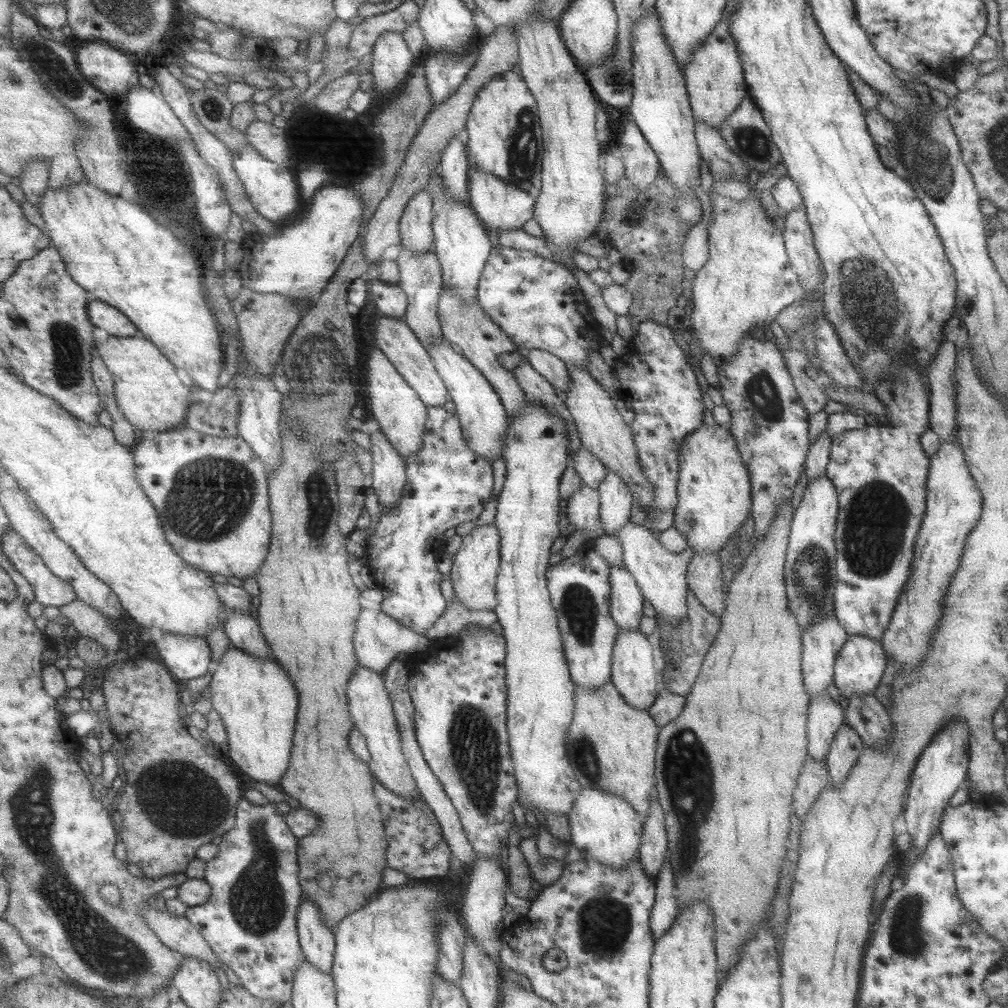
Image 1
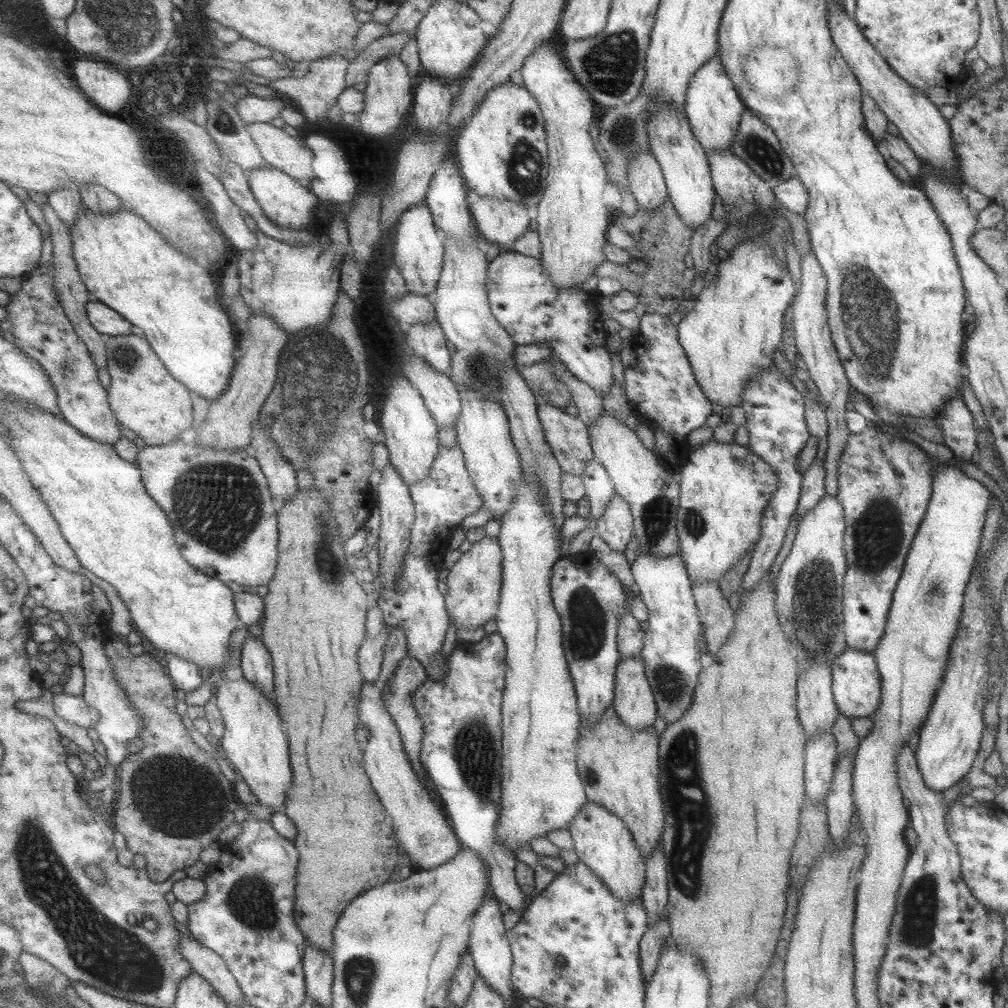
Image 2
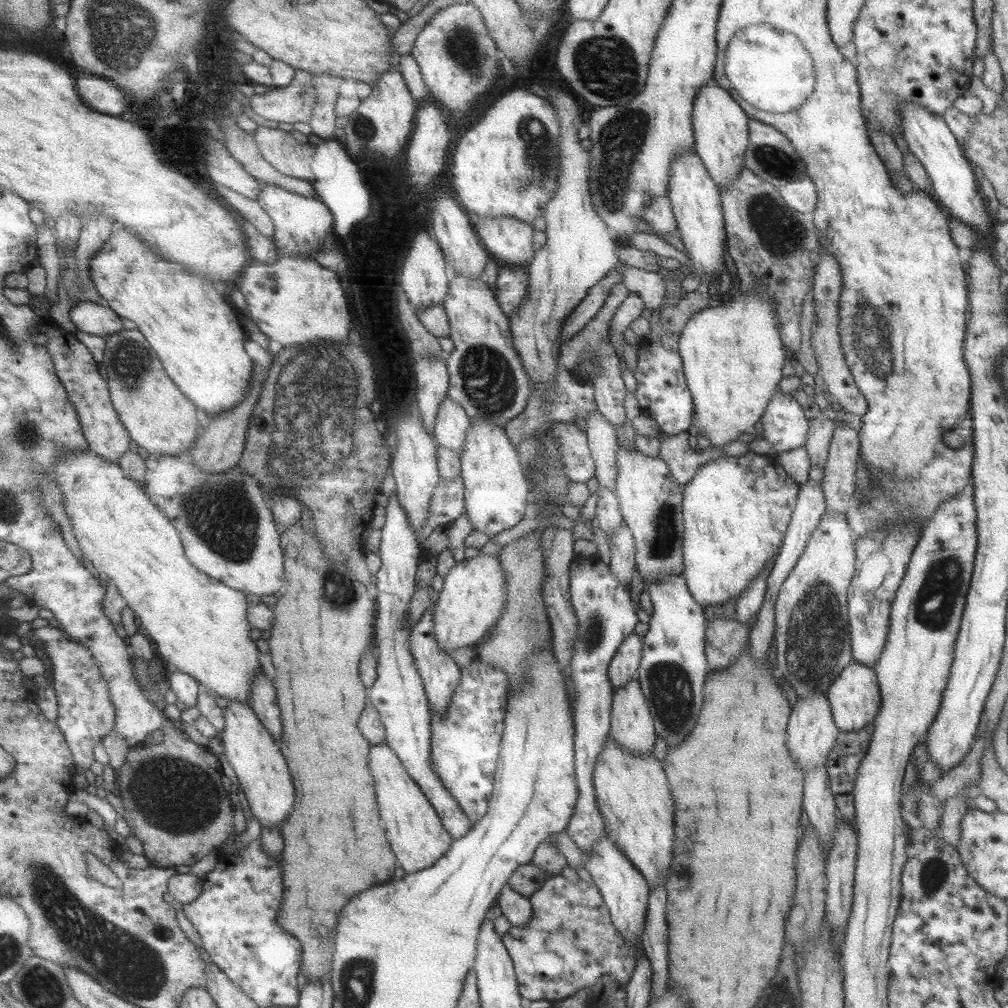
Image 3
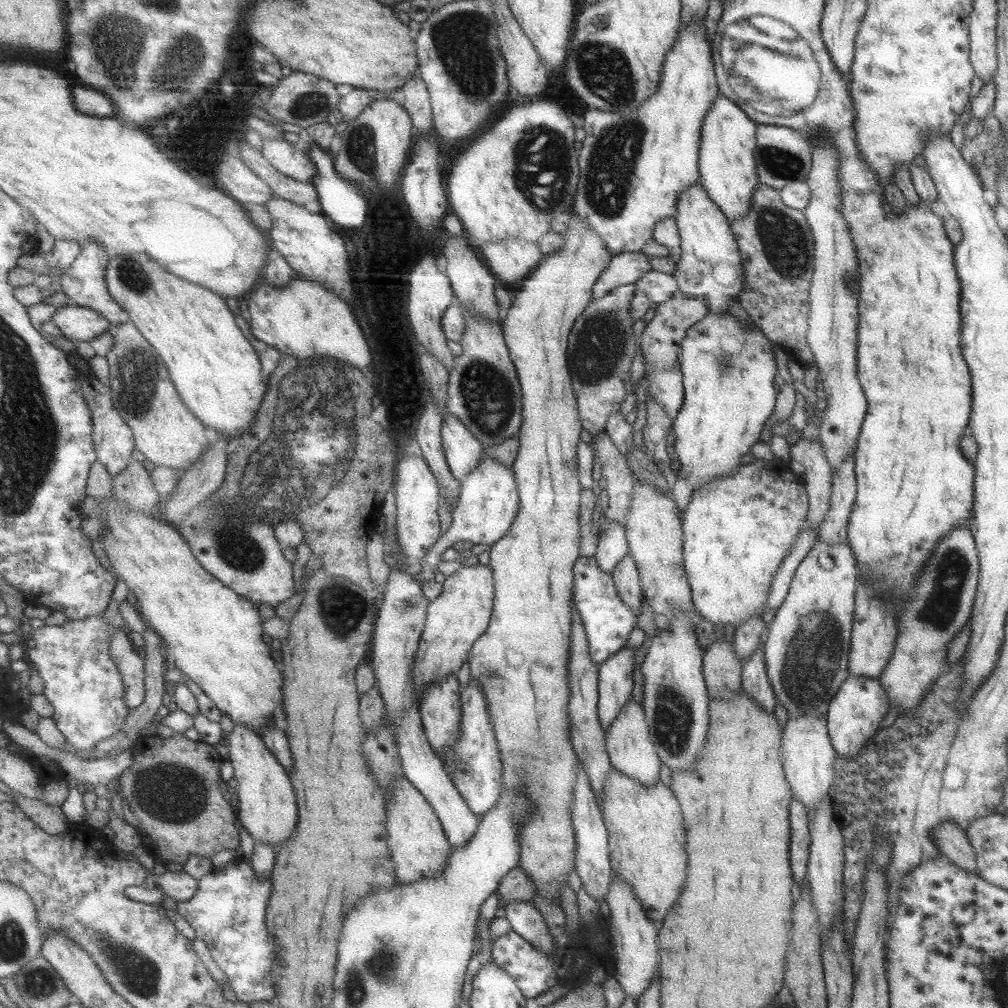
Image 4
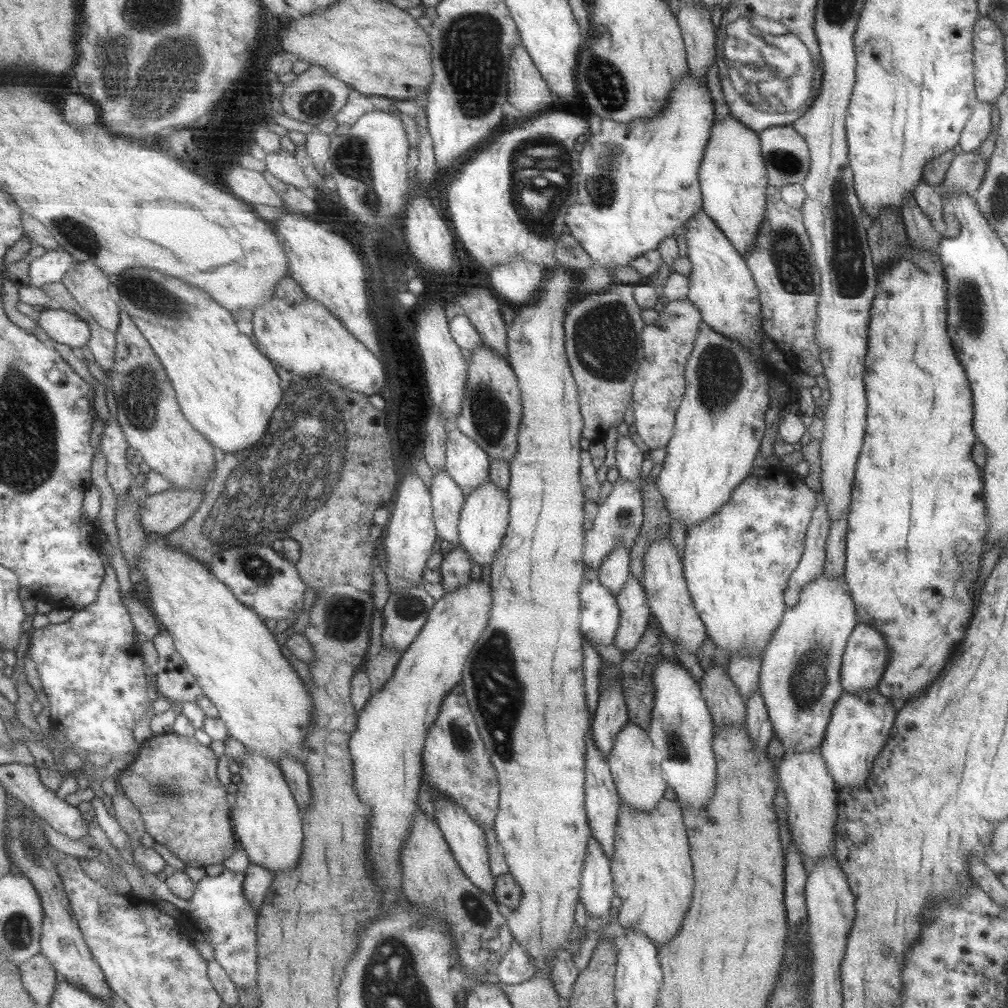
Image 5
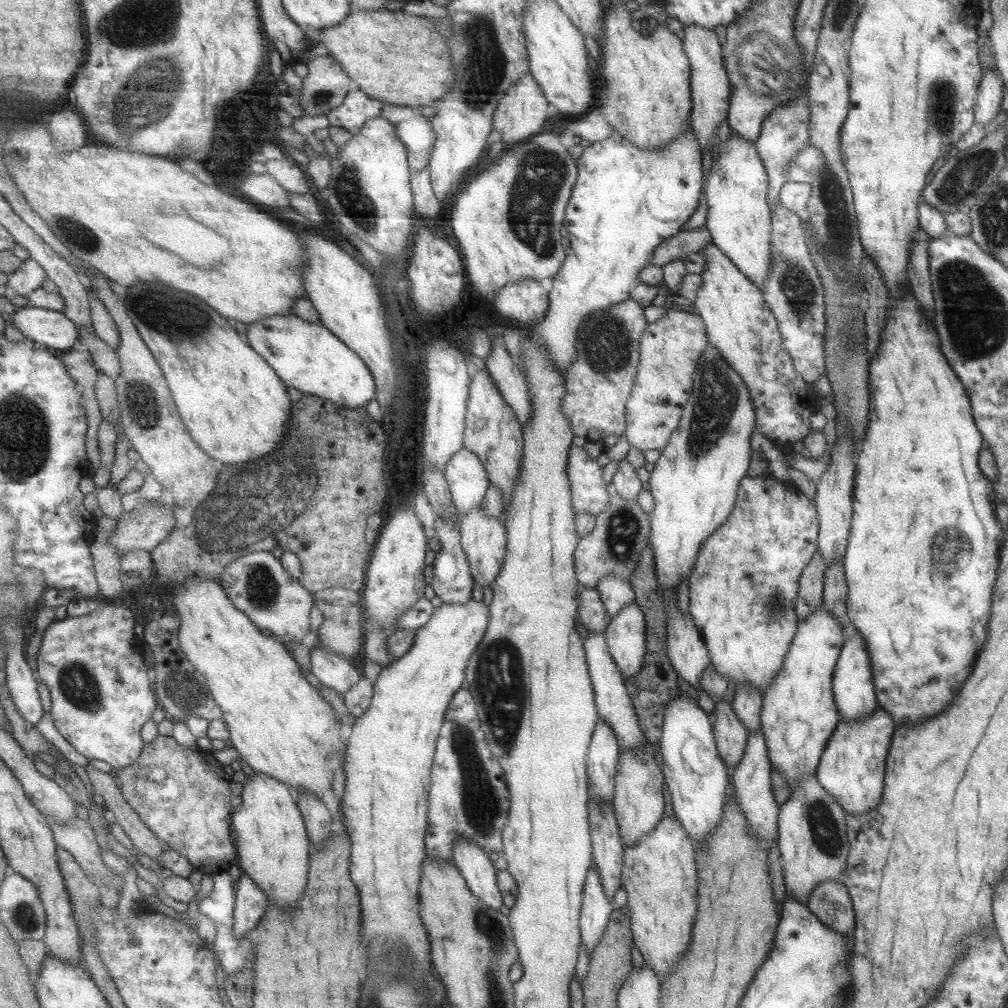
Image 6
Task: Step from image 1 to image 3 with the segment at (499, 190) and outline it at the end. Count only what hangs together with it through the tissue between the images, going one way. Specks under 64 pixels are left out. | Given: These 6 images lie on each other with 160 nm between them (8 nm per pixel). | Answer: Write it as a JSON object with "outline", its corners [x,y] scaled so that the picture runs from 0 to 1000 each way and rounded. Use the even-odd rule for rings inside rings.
{"outline":[[[476,216],[471,219],[474,233],[493,262],[522,263],[530,254],[527,221],[511,216]]]}

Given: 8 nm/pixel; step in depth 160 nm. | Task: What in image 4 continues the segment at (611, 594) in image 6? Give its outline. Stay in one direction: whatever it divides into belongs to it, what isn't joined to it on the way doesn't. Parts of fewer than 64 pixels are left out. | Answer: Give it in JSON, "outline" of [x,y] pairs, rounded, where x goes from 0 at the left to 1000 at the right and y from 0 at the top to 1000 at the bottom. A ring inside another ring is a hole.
{"outline":[[[597,517],[600,525],[592,534],[591,547],[588,554],[596,567],[605,569],[607,563],[623,549],[619,523],[604,517]]]}

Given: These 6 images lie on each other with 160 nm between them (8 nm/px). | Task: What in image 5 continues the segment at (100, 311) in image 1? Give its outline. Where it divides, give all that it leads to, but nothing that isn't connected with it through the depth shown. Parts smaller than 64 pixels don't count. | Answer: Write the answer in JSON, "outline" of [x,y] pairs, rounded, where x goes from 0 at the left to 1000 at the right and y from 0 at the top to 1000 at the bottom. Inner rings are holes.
{"outline":[[[58,304],[43,306],[37,322],[51,337],[65,341],[72,347],[86,342],[91,334],[90,322],[87,319],[84,319],[77,312]]]}

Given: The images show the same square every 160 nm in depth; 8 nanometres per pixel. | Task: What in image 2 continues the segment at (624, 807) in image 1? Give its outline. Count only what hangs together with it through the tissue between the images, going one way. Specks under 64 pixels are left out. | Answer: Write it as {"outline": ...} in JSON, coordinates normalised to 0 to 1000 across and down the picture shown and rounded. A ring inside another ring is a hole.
{"outline":[[[581,796],[562,821],[569,835],[573,853],[605,883],[616,896],[626,896],[636,888],[640,876],[640,853],[630,839],[625,823],[597,800]]]}

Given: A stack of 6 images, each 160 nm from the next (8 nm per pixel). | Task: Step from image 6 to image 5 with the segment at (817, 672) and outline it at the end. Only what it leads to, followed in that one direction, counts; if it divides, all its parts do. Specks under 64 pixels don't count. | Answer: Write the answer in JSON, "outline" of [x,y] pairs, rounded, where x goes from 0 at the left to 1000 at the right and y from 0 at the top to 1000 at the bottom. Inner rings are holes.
{"outline":[[[817,564],[810,570],[809,575],[806,575],[801,581],[797,581],[793,588],[793,595],[789,601],[785,603],[780,602],[777,608],[775,617],[771,622],[771,625],[764,631],[763,637],[759,642],[757,650],[754,655],[753,665],[753,687],[757,693],[757,698],[760,700],[761,708],[764,711],[765,724],[768,729],[772,732],[776,738],[778,746],[783,744],[784,746],[797,746],[798,744],[807,744],[813,740],[813,736],[816,734],[820,717],[822,716],[825,702],[827,701],[828,695],[835,689],[835,683],[832,677],[832,667],[834,665],[834,655],[836,651],[837,641],[839,635],[843,630],[843,627],[847,624],[850,619],[848,604],[846,596],[842,591],[841,584],[838,582],[838,577],[830,577],[827,573],[823,573],[817,568]]]}

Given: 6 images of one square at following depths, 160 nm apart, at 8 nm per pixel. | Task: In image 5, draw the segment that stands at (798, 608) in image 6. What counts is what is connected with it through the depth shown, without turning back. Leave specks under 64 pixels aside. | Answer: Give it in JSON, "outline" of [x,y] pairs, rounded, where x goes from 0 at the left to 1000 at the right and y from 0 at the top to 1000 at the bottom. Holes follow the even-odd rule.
{"outline":[[[809,487],[812,501],[807,507],[805,517],[799,527],[798,545],[789,563],[784,569],[781,583],[778,585],[778,598],[785,603],[791,599],[793,588],[797,581],[809,575],[811,569],[817,563],[819,553],[819,533],[824,517],[820,512],[818,501],[815,499],[815,488]]]}

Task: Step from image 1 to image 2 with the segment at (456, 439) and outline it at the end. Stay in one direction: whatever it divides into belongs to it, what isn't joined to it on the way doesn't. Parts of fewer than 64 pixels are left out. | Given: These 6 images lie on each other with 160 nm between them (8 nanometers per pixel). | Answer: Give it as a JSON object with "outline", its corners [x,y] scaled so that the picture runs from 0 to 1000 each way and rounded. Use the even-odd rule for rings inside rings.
{"outline":[[[451,439],[445,444],[437,441],[438,447],[428,463],[426,472],[407,483],[413,502],[413,516],[408,530],[408,542],[402,553],[402,563],[397,567],[393,585],[379,584],[376,601],[381,619],[400,622],[405,631],[405,650],[413,653],[424,663],[424,670],[438,677],[445,666],[444,651],[439,650],[439,639],[447,623],[442,590],[436,585],[436,567],[445,546],[444,540],[457,517],[481,502],[477,487],[471,482],[459,444]]]}

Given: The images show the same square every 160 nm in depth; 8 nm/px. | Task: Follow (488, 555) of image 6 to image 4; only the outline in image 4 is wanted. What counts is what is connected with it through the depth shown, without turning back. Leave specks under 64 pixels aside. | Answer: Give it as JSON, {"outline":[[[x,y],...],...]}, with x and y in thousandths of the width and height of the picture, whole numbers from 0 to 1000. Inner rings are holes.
{"outline":[[[479,451],[477,460],[465,471],[459,482],[452,505],[447,510],[449,513],[448,521],[434,537],[434,540],[431,540],[427,550],[418,556],[420,564],[416,569],[423,575],[432,575],[431,569],[435,567],[434,562],[436,562],[439,548],[445,546],[451,538],[463,536],[468,540],[485,540],[488,542],[500,533],[510,520],[515,494],[513,477],[507,464],[500,464],[485,452]]]}

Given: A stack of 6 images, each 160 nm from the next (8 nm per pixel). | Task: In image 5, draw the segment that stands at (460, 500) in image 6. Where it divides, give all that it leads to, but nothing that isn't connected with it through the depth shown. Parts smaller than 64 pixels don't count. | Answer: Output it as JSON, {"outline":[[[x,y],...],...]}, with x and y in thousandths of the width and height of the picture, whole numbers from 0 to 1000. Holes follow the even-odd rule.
{"outline":[[[454,423],[444,425],[443,468],[465,492],[485,477],[487,454],[475,439],[463,434]]]}

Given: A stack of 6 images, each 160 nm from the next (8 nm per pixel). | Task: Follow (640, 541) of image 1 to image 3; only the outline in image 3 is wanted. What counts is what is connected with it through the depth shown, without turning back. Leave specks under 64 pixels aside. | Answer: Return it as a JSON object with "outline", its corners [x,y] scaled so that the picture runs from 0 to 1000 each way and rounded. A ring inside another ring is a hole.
{"outline":[[[663,569],[663,571],[659,571],[659,573],[655,573],[655,575],[651,575],[651,577],[643,579],[643,581],[640,581],[639,584],[642,585],[643,590],[645,591],[645,598],[647,599],[648,607],[643,615],[643,626],[637,632],[637,648],[632,665],[631,676],[635,679],[636,687],[641,692],[644,708],[646,709],[648,724],[650,725],[651,730],[658,733],[662,742],[670,742],[675,739],[675,736],[680,736],[680,734],[682,734],[682,728],[684,728],[690,719],[690,712],[692,711],[697,698],[697,680],[701,669],[705,667],[701,660],[700,651],[698,650],[698,625],[701,615],[696,601],[693,601],[693,599],[688,595],[677,569]]]}

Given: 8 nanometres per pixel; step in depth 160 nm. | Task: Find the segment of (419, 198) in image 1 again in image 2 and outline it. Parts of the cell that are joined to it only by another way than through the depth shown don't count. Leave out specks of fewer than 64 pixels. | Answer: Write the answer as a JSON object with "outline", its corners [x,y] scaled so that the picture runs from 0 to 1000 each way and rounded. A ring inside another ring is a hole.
{"outline":[[[423,200],[418,204],[404,208],[394,224],[394,258],[393,263],[398,267],[407,290],[416,294],[431,294],[437,281],[444,238],[441,231],[432,222],[431,212]]]}

